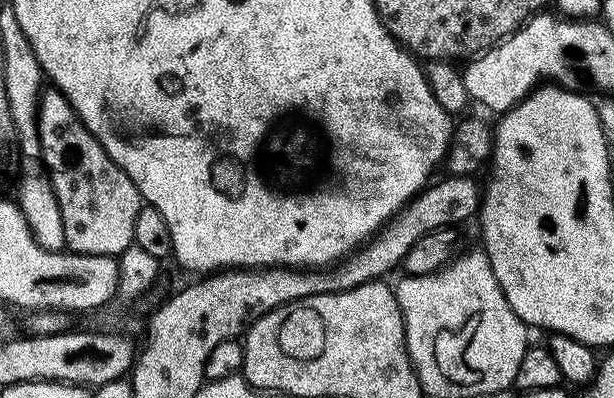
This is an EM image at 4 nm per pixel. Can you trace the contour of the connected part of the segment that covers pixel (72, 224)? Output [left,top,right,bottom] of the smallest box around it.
[38,88,143,257]

